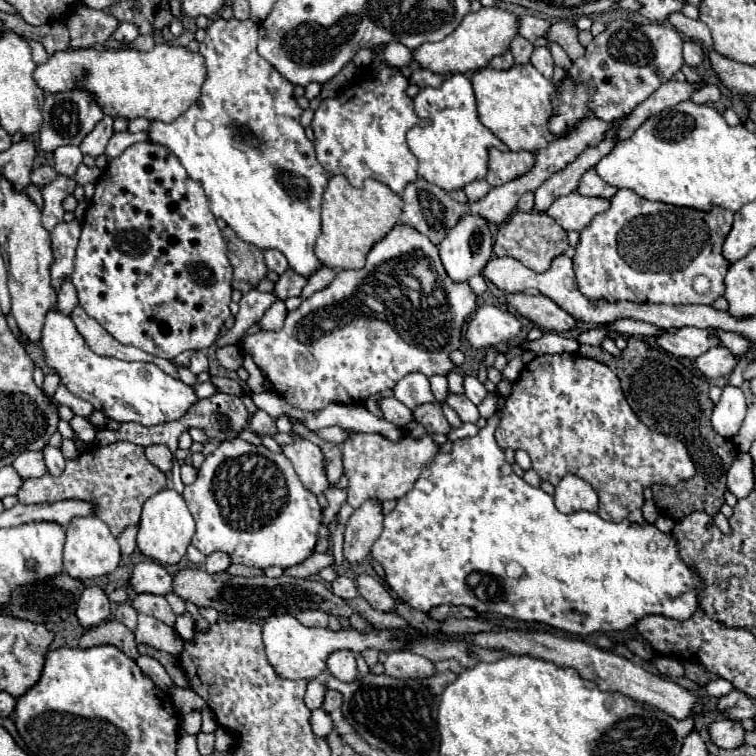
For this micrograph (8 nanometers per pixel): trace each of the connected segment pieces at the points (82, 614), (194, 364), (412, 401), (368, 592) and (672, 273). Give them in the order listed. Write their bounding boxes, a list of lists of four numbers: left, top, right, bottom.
[[77,585,109,629],[189,351,207,375],[393,373,435,409],[357,575,395,611],[573,189,733,305]]

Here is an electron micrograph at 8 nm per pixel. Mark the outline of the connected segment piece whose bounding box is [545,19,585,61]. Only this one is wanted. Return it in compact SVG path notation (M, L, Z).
M561 19L561 21L551 23L549 31L545 33L545 39L559 43L567 51L567 55L575 61L577 57L581 57L585 53L585 47L579 43L577 33L579 33L579 29L577 29L577 25L573 21Z

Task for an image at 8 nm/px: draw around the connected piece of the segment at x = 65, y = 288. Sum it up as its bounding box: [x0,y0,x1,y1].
[57,279,77,313]

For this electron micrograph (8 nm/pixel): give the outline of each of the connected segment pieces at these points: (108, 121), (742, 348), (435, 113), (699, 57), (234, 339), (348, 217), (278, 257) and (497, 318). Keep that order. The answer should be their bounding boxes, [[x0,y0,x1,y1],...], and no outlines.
[[79,115,113,157],[717,329,751,357],[407,73,505,191],[683,39,705,67],[217,289,277,349],[315,175,401,269],[265,249,289,275],[467,305,521,349]]

